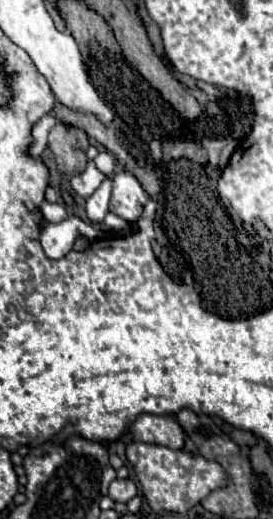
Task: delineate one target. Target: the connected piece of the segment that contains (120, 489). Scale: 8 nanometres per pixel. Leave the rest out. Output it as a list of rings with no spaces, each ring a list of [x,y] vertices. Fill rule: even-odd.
[[[115,479],[111,485],[109,485],[109,497],[113,501],[121,501],[121,503],[127,503],[129,499],[133,499],[137,495],[137,487],[131,479]]]

